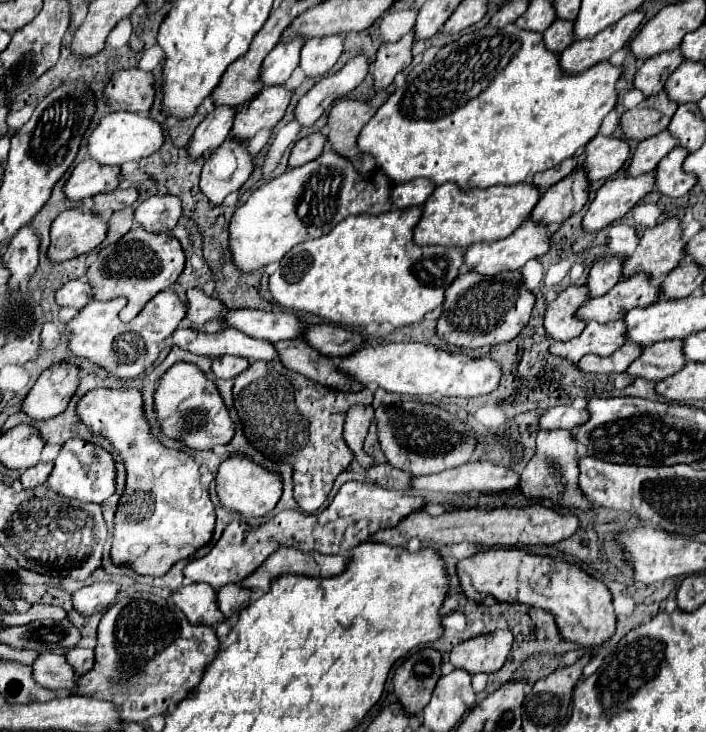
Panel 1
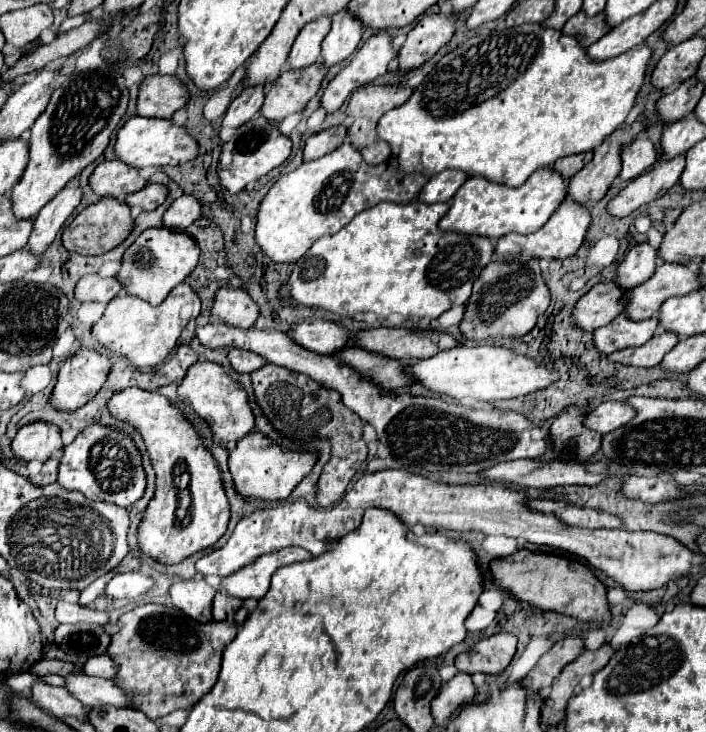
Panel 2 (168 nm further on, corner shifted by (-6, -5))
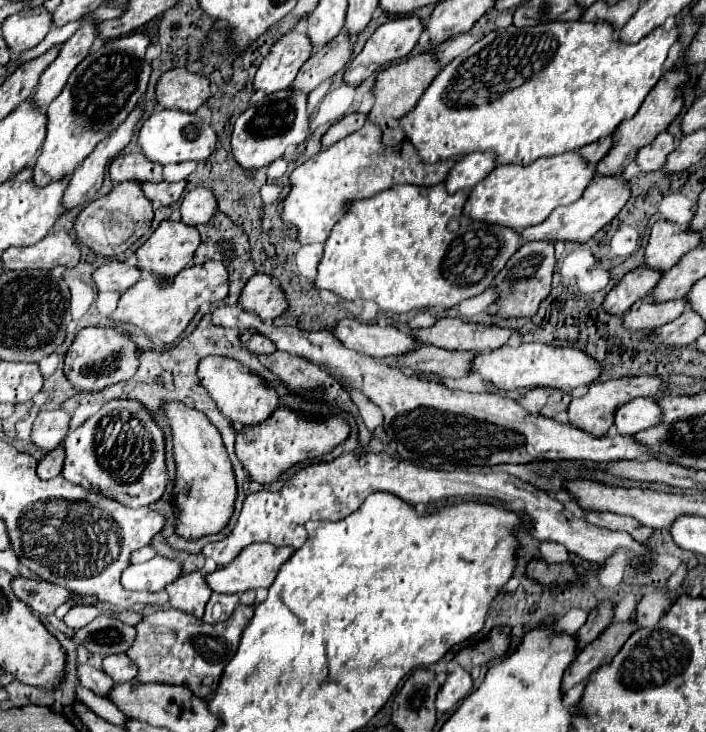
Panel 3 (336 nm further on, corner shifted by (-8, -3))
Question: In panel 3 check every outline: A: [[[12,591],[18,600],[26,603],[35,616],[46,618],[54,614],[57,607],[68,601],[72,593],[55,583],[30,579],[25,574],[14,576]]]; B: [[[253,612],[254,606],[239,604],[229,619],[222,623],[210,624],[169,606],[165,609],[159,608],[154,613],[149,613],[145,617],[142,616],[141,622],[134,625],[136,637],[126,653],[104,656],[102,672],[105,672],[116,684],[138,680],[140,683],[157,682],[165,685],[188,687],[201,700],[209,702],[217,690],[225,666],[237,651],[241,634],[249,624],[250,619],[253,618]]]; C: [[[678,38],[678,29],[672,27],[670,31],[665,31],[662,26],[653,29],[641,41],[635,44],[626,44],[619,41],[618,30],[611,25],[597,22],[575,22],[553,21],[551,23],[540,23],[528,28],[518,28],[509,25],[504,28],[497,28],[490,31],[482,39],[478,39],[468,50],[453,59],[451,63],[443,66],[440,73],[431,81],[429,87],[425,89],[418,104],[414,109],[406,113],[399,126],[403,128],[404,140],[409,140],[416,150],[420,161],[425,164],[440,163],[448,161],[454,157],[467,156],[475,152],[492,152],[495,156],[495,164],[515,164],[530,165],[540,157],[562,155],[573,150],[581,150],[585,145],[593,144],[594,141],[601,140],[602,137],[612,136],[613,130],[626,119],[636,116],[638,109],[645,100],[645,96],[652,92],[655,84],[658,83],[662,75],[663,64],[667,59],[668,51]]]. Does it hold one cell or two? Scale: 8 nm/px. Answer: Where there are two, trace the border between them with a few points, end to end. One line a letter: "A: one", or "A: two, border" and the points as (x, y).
A: one
B: two, border (126, 653), (126, 656), (136, 666), (135, 679)
C: one

